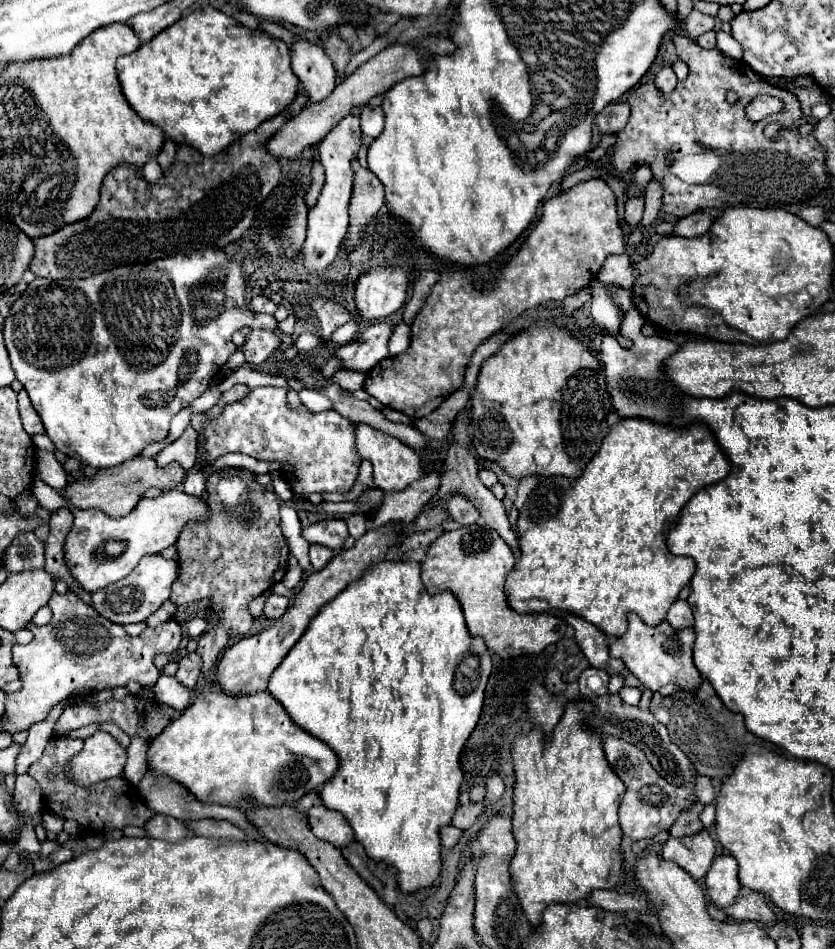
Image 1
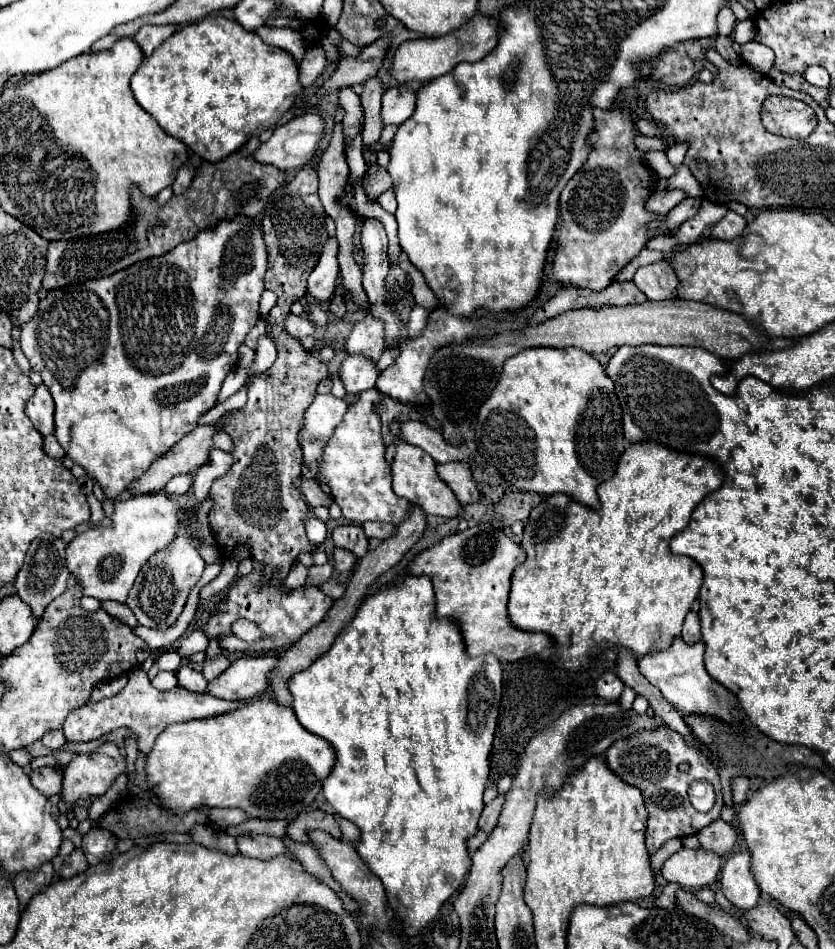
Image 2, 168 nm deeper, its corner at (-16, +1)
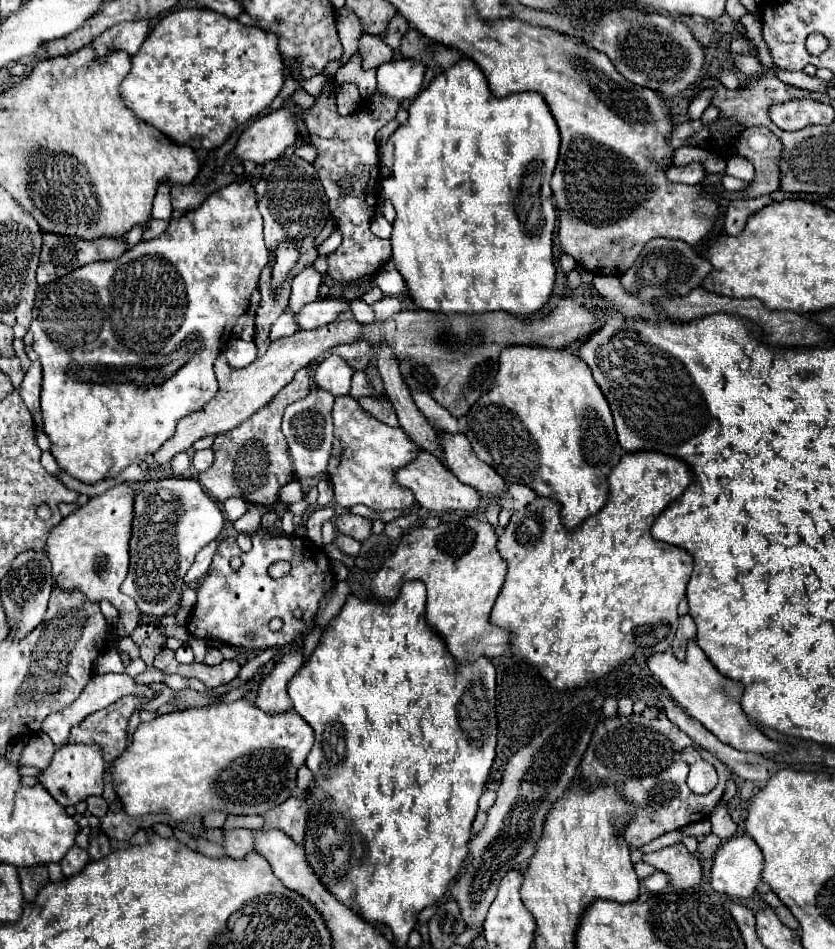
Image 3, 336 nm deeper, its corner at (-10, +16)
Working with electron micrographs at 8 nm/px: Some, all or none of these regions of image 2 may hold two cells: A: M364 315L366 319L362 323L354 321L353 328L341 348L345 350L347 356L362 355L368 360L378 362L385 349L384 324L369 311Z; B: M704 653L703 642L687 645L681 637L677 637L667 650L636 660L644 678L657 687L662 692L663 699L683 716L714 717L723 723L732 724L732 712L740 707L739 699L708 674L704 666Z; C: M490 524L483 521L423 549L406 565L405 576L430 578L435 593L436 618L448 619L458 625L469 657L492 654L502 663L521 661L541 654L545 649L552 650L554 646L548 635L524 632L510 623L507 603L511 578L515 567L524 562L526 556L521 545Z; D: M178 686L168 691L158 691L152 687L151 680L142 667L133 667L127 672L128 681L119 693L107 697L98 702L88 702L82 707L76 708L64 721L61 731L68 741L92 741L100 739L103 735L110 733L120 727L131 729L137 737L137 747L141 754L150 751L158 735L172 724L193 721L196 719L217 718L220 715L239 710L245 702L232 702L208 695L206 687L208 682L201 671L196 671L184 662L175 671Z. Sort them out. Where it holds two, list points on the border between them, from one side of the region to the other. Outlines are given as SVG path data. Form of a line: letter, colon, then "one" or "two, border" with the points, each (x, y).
A: one
B: one
C: one
D: two, border (178, 686), (183, 686), (195, 692), (204, 692)

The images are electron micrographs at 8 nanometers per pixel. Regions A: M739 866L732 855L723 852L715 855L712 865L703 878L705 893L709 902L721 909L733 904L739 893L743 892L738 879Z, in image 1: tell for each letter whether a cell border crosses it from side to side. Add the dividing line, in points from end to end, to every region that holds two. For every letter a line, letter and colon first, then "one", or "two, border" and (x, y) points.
A: one

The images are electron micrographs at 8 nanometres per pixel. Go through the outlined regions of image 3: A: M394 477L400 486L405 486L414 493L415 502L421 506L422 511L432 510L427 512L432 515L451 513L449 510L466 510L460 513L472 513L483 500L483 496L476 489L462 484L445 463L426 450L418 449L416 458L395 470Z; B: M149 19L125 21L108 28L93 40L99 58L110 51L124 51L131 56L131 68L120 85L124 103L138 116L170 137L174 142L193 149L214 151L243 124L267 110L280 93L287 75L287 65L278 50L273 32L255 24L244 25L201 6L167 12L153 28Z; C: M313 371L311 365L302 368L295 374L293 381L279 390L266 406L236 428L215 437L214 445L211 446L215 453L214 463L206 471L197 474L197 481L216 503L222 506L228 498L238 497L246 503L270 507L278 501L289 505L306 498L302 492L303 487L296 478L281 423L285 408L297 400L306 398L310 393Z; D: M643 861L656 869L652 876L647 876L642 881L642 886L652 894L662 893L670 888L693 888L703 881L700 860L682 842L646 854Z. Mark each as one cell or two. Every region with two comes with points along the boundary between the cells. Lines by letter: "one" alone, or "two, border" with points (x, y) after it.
A: one
B: two, border (151, 31), (141, 44), (131, 57)
C: two, border (295, 479), (288, 482), (279, 491), (280, 500)
D: two, border (656, 871), (660, 869), (669, 876), (671, 887)

